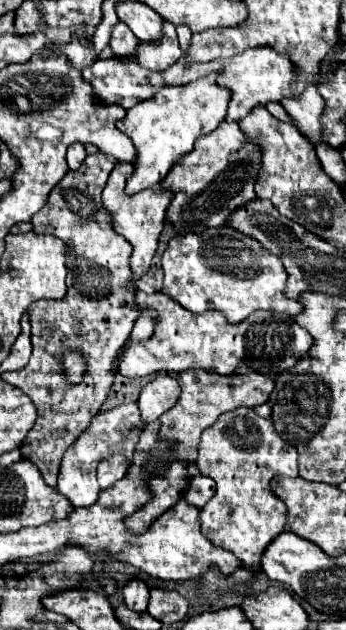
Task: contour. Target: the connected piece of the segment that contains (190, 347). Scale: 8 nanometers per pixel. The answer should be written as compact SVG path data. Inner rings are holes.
M138 288L136 290L136 306L140 312L144 310L156 310L156 328L154 334L148 340L142 342L132 342L128 340L124 344L122 356L120 356L120 364L118 364L118 374L126 376L126 378L138 378L138 376L148 376L148 374L156 374L156 372L184 372L190 368L200 368L206 372L218 372L218 374L232 374L242 362L246 362L248 366L254 366L254 370L276 378L280 372L292 368L298 358L310 350L312 346L312 338L310 334L298 326L294 322L294 318L286 316L286 314L270 314L270 312L258 312L258 322L252 322L254 316L250 320L244 320L240 324L230 326L226 322L226 318L222 318L222 314L218 312L210 312L210 314L190 314L186 308L178 306L178 302L174 302L172 298L168 298L164 292L154 292L152 288Z

